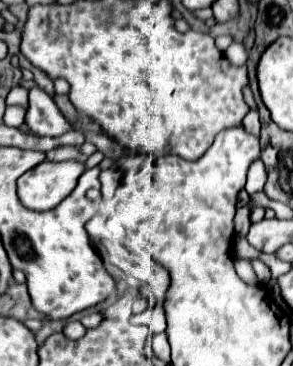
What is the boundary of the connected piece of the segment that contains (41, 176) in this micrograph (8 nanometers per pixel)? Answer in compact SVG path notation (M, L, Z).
M44 161L18 179L18 199L32 211L54 209L74 191L84 171L78 161Z

